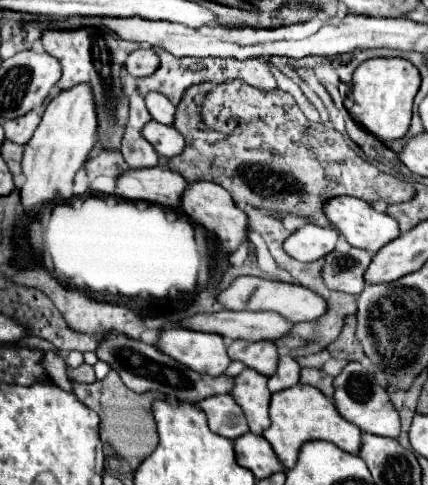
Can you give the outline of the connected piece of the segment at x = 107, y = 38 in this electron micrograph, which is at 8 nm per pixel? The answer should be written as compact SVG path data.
M82 27L72 31L62 29L46 29L42 33L44 49L54 55L62 65L62 79L58 81L58 89L70 89L78 83L90 83L96 93L98 105L98 139L106 149L118 149L120 139L124 135L124 127L128 121L128 97L122 93L120 87L120 47L116 35L102 27Z

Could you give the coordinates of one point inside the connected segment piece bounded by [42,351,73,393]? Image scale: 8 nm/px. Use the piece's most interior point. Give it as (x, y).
(54, 364)

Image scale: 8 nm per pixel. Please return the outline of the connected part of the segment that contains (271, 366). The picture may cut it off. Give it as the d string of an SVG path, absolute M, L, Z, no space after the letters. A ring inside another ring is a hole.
M230 341L228 343L228 355L234 361L246 363L250 369L256 369L262 375L274 375L276 363L278 363L278 349L276 343L268 341Z

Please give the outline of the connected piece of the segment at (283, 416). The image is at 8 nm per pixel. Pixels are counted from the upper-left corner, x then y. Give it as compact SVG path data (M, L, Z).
M296 385L296 387L284 389L280 393L274 393L272 401L270 401L270 419L272 419L272 425L264 431L264 437L288 469L292 469L296 465L302 443L308 443L314 439L330 441L346 453L354 453L354 455L360 453L362 431L354 423L346 421L334 409L334 403L324 393L316 391L314 387Z

